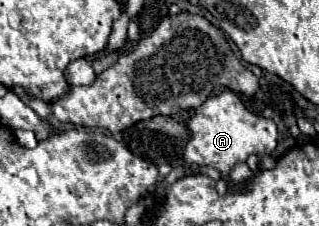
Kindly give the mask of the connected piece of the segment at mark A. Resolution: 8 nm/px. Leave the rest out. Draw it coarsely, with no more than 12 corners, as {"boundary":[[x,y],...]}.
{"boundary":[[229,89],[189,122],[185,160],[229,176],[277,146],[275,122]]}

